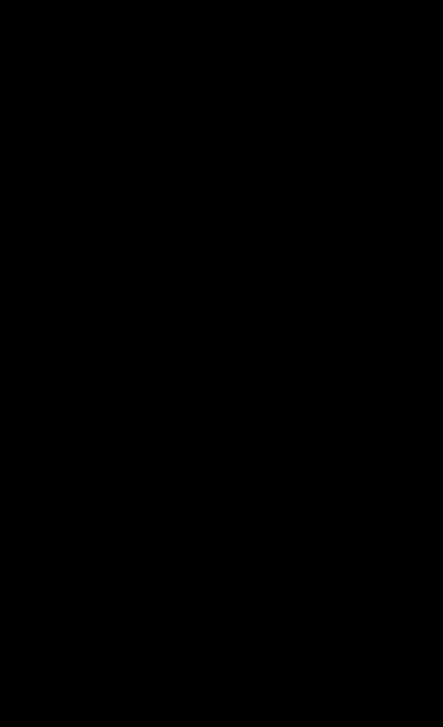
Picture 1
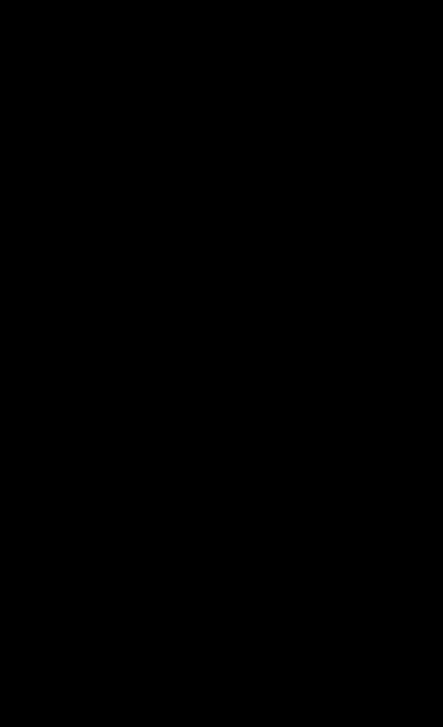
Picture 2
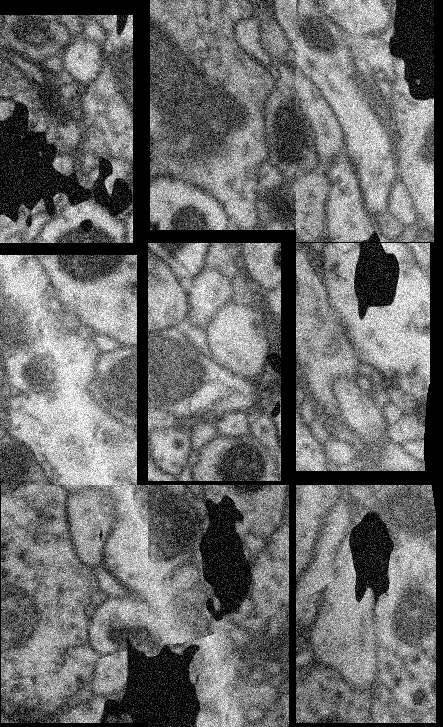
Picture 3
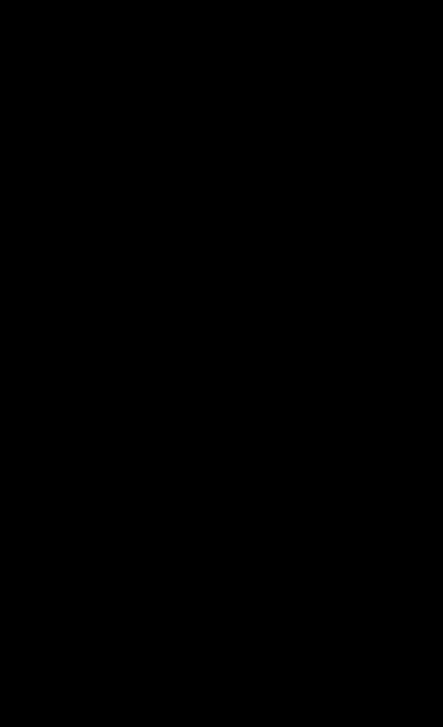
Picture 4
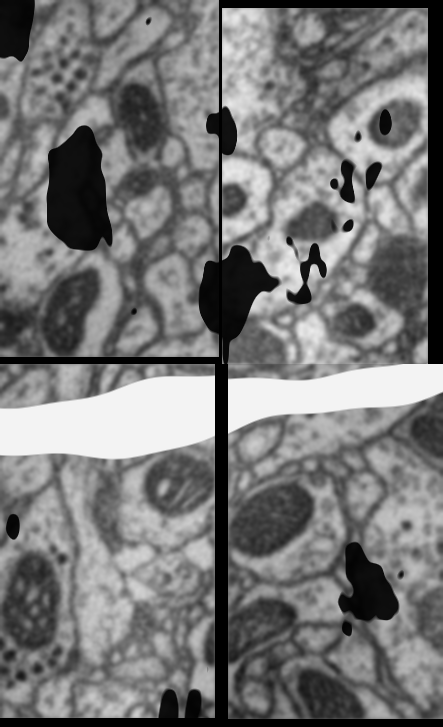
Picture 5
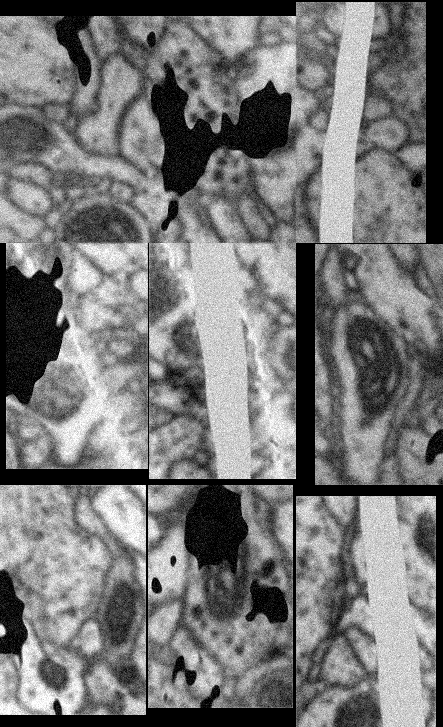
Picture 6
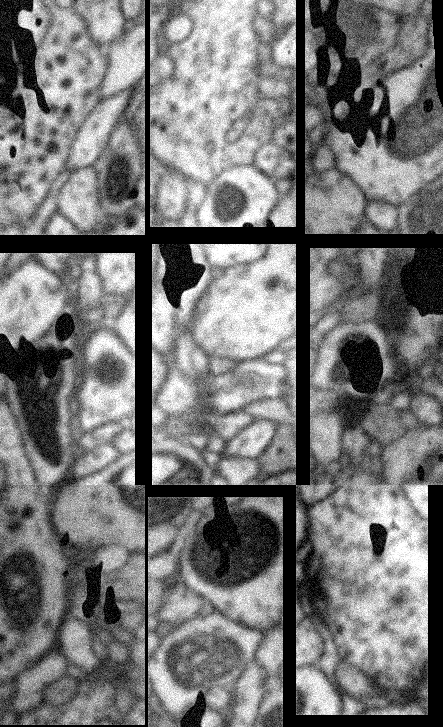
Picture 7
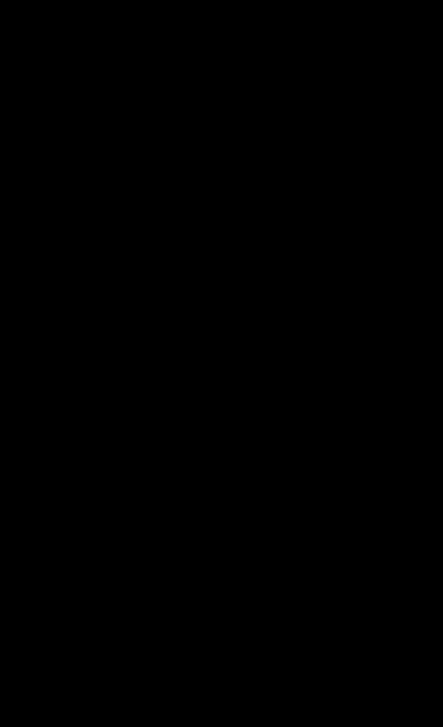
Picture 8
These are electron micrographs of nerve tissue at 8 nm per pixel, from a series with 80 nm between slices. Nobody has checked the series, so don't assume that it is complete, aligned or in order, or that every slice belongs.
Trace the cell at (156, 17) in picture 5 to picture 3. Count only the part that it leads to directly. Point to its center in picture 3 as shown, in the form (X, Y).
(330, 141)

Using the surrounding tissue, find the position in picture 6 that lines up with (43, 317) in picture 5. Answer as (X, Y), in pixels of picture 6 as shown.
(401, 363)

